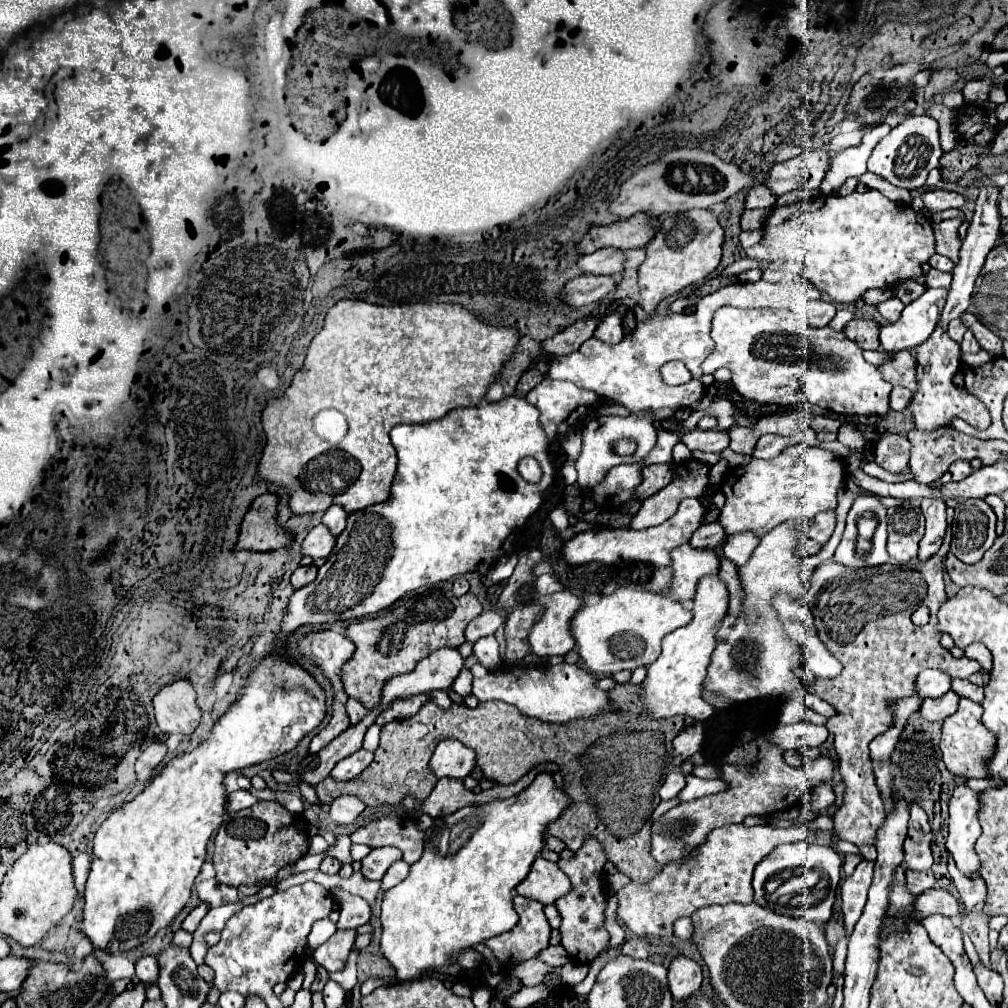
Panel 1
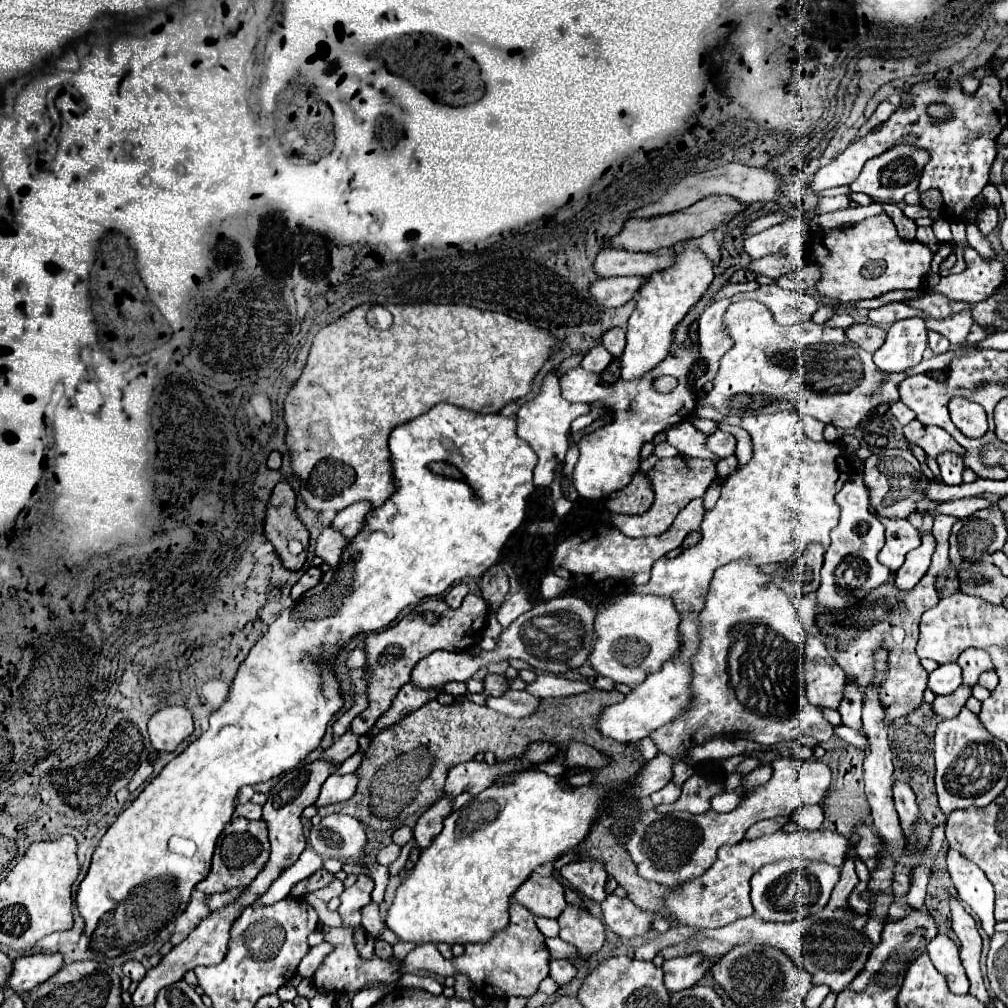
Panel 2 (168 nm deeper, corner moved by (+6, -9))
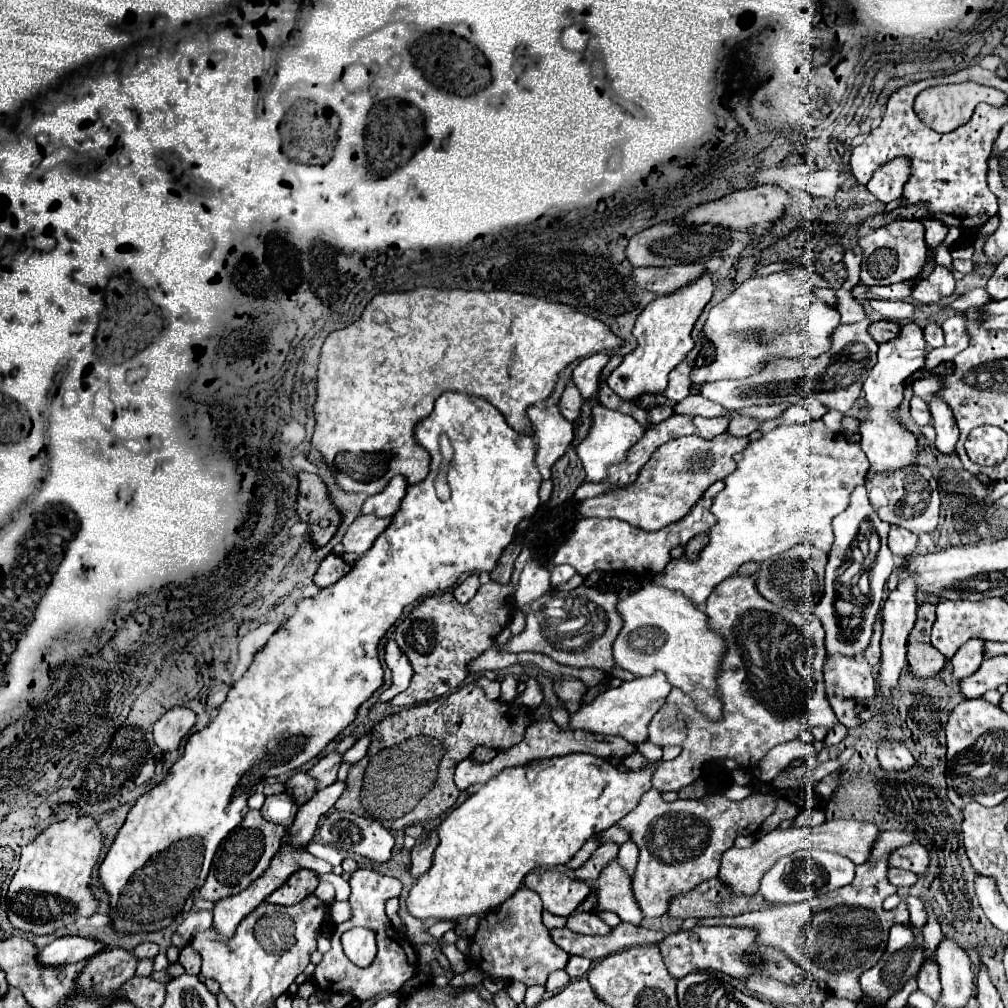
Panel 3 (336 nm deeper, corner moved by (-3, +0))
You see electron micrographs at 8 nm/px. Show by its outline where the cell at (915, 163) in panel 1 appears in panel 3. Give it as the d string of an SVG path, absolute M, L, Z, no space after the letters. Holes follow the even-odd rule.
M903 158L891 160L873 174L873 178L867 184L867 190L883 204L893 202L893 200L901 198L903 186L909 180L909 172L911 170L909 170L907 160L903 160Z

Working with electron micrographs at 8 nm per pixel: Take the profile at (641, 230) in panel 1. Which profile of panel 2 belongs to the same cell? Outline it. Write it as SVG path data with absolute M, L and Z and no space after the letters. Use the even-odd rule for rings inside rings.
M708 197L708 199L702 199L698 201L696 205L692 207L686 207L682 211L676 211L676 213L668 213L668 215L660 215L660 217L650 217L650 219L628 219L624 229L608 239L604 243L606 249L628 249L628 251L638 251L638 253L650 253L650 251L656 251L656 249L662 249L662 247L672 247L688 237L702 237L704 233L716 229L718 225L730 221L740 209L744 209L744 205L740 205L738 201L732 201L730 197Z

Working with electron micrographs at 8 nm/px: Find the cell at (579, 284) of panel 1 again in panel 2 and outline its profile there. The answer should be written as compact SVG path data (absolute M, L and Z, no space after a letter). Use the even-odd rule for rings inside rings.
M612 277L598 279L590 285L590 303L600 307L620 307L634 297L638 287L644 283L644 277Z

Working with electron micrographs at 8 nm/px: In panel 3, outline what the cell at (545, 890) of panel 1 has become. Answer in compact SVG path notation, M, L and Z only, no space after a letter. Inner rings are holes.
M557 870L529 874L525 886L537 892L543 900L543 908L557 916L569 916L591 892L587 882L579 882Z

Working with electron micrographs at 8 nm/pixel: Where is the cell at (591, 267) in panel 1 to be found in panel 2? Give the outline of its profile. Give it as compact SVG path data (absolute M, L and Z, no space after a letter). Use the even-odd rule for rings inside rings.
M602 249L594 261L598 277L648 277L672 265L674 249L652 253L630 253L624 249Z

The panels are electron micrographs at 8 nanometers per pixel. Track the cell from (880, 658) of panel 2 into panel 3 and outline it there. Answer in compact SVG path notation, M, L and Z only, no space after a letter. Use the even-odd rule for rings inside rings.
M907 578L903 580L897 590L893 590L889 594L889 598L885 600L883 604L883 638L881 638L881 664L879 664L879 684L881 684L881 690L883 690L883 696L885 696L885 704L889 704L891 700L891 688L897 686L897 680L899 680L899 674L901 670L905 668L905 662L907 662L907 638L909 638L909 632L913 630L913 624L915 624L915 612L917 612L917 604L915 604L915 592L917 588L915 586L915 578Z

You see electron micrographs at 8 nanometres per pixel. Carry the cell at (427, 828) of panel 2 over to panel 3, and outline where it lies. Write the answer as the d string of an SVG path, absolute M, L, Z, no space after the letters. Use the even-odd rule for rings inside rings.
M431 832L427 840L419 842L419 844L411 850L411 870L409 870L409 872L411 872L413 878L419 878L421 874L427 872L427 868L431 866L431 856L433 856L437 844L439 844L439 838L437 838L435 832Z

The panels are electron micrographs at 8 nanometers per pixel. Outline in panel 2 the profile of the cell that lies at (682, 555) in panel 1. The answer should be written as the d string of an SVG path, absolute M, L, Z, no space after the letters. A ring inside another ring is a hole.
M792 409L778 411L772 415L756 415L756 417L736 417L736 415L728 417L732 425L738 425L750 433L752 449L754 449L752 459L722 483L722 493L716 507L712 511L706 511L704 515L702 539L698 541L698 545L682 551L674 559L668 557L658 559L652 567L652 579L646 585L636 587L634 589L636 593L668 597L674 601L678 613L702 611L704 597L708 595L708 585L712 581L712 573L718 567L742 557L748 557L756 565L784 561L794 551L804 549L812 541L822 543L824 547L830 545L830 531L832 527L836 527L840 513L834 497L844 487L844 483L852 477L852 469L840 445L828 441L822 443L810 441L802 431L800 417L802 415Z

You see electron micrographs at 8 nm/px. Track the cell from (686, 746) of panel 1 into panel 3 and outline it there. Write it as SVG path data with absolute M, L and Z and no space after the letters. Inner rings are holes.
M567 754L555 758L555 764L541 772L537 772L537 762L501 770L439 824L439 846L433 854L433 866L411 888L407 898L409 912L419 920L463 920L501 906L515 894L533 868L567 864L593 834L611 828L627 816L641 794L651 789L655 766L657 764L651 764L647 770L621 772L609 760L597 756ZM531 772L535 774L533 780L529 778Z

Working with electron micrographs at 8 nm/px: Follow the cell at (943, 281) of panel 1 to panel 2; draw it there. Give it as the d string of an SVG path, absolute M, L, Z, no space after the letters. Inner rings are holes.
M978 253L978 257L968 255L968 265L970 267L960 275L942 277L932 291L952 301L978 303L990 297L1004 281L1004 263L998 259L984 259Z

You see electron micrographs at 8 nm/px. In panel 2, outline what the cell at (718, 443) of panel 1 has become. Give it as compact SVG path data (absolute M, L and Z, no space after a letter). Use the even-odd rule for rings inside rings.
M716 431L714 435L710 435L710 437L708 437L706 447L708 447L708 451L712 451L712 453L714 453L714 455L718 455L720 459L724 459L724 457L734 455L734 449L736 449L736 439L734 439L730 433Z

